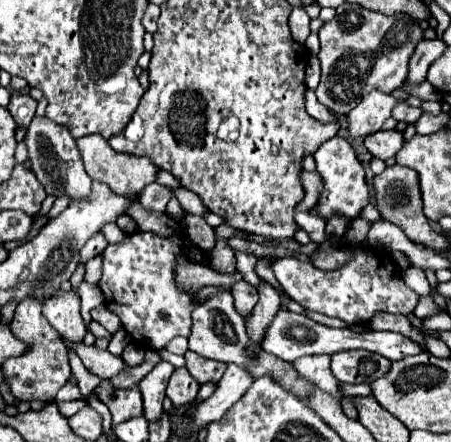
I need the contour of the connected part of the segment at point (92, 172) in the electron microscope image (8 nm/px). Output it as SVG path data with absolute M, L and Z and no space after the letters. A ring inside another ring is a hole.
M86 135L86 137L80 137L80 139L76 139L76 145L78 145L80 153L82 153L82 161L84 161L86 173L94 181L106 183L118 195L138 197L142 193L142 189L156 179L158 167L154 163L150 163L150 159L136 157L136 155L128 155L128 153L118 153L118 151L114 151L110 147L110 143L102 135Z

